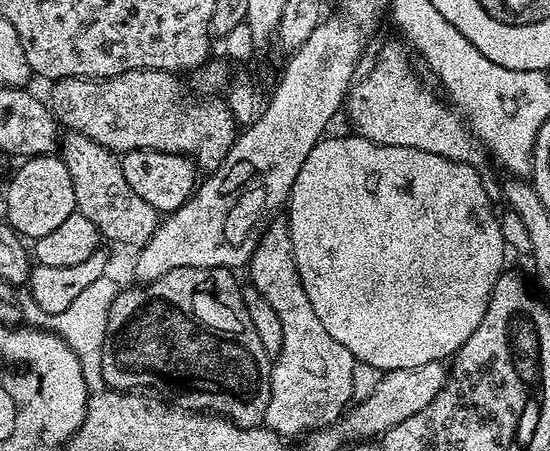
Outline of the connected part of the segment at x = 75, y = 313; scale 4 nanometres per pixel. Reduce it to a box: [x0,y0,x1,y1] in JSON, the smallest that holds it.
[47,275,119,391]

